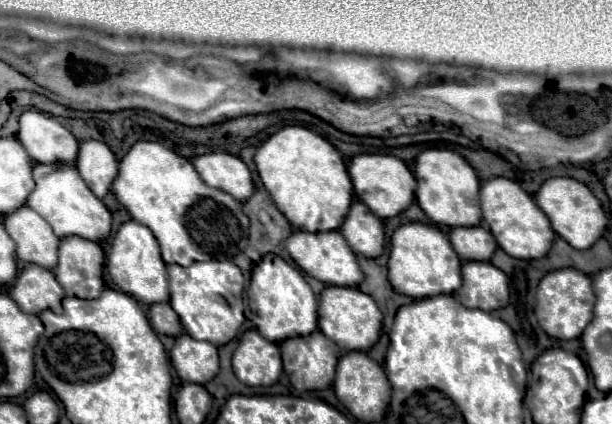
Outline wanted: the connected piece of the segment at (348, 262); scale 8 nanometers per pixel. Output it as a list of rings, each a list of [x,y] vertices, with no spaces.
[[[297,230],[287,238],[287,252],[297,262],[297,266],[309,276],[321,280],[323,284],[339,284],[339,286],[357,286],[363,280],[363,272],[357,264],[353,250],[347,240],[337,232],[305,232]]]

